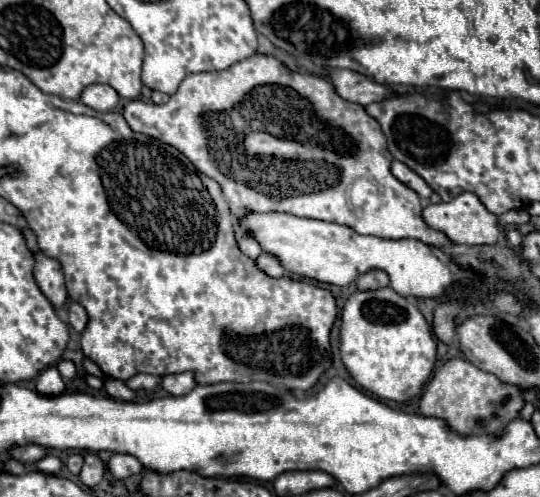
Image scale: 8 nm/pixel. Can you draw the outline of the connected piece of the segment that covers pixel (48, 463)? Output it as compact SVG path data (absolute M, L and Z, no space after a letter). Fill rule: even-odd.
M46 455L44 459L40 459L40 461L36 463L36 467L38 467L42 473L52 473L52 475L56 475L56 473L60 473L62 463L60 463L60 459L58 459L56 455Z

